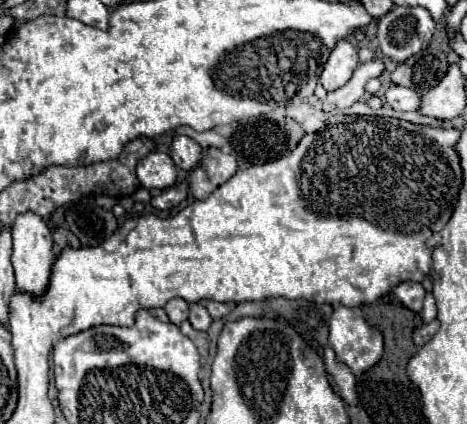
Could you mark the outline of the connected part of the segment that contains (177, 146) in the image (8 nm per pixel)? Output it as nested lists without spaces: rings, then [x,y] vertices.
[[[173,136],[169,150],[171,150],[171,158],[173,158],[177,168],[189,172],[189,170],[199,166],[201,146],[195,140],[191,140],[187,136]]]

